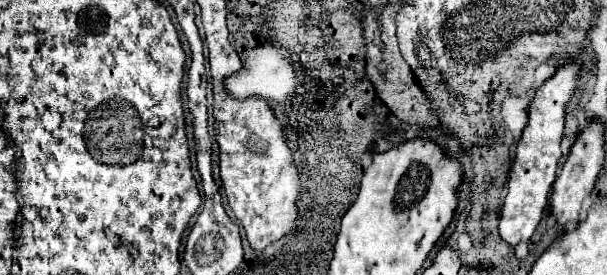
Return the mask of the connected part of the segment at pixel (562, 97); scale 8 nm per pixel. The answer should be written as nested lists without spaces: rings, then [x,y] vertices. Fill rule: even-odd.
[[[580,62],[560,66],[552,78],[548,78],[540,88],[536,88],[536,94],[528,106],[528,124],[516,146],[516,158],[506,184],[508,194],[504,198],[504,206],[500,212],[500,236],[510,246],[528,242],[538,222],[542,220],[542,208],[548,202],[548,192],[552,190],[552,184],[556,180],[558,160],[562,156],[560,142],[564,138],[566,106],[576,92],[580,70],[582,70]]]

